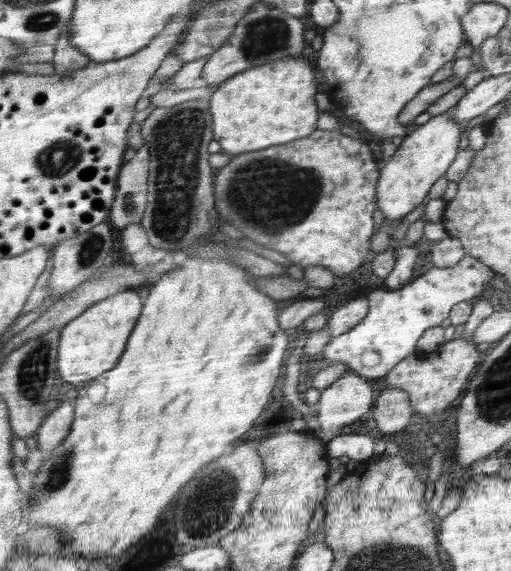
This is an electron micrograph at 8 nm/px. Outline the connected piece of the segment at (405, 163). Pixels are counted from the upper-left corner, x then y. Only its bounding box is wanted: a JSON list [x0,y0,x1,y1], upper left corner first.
[377,111,461,221]

